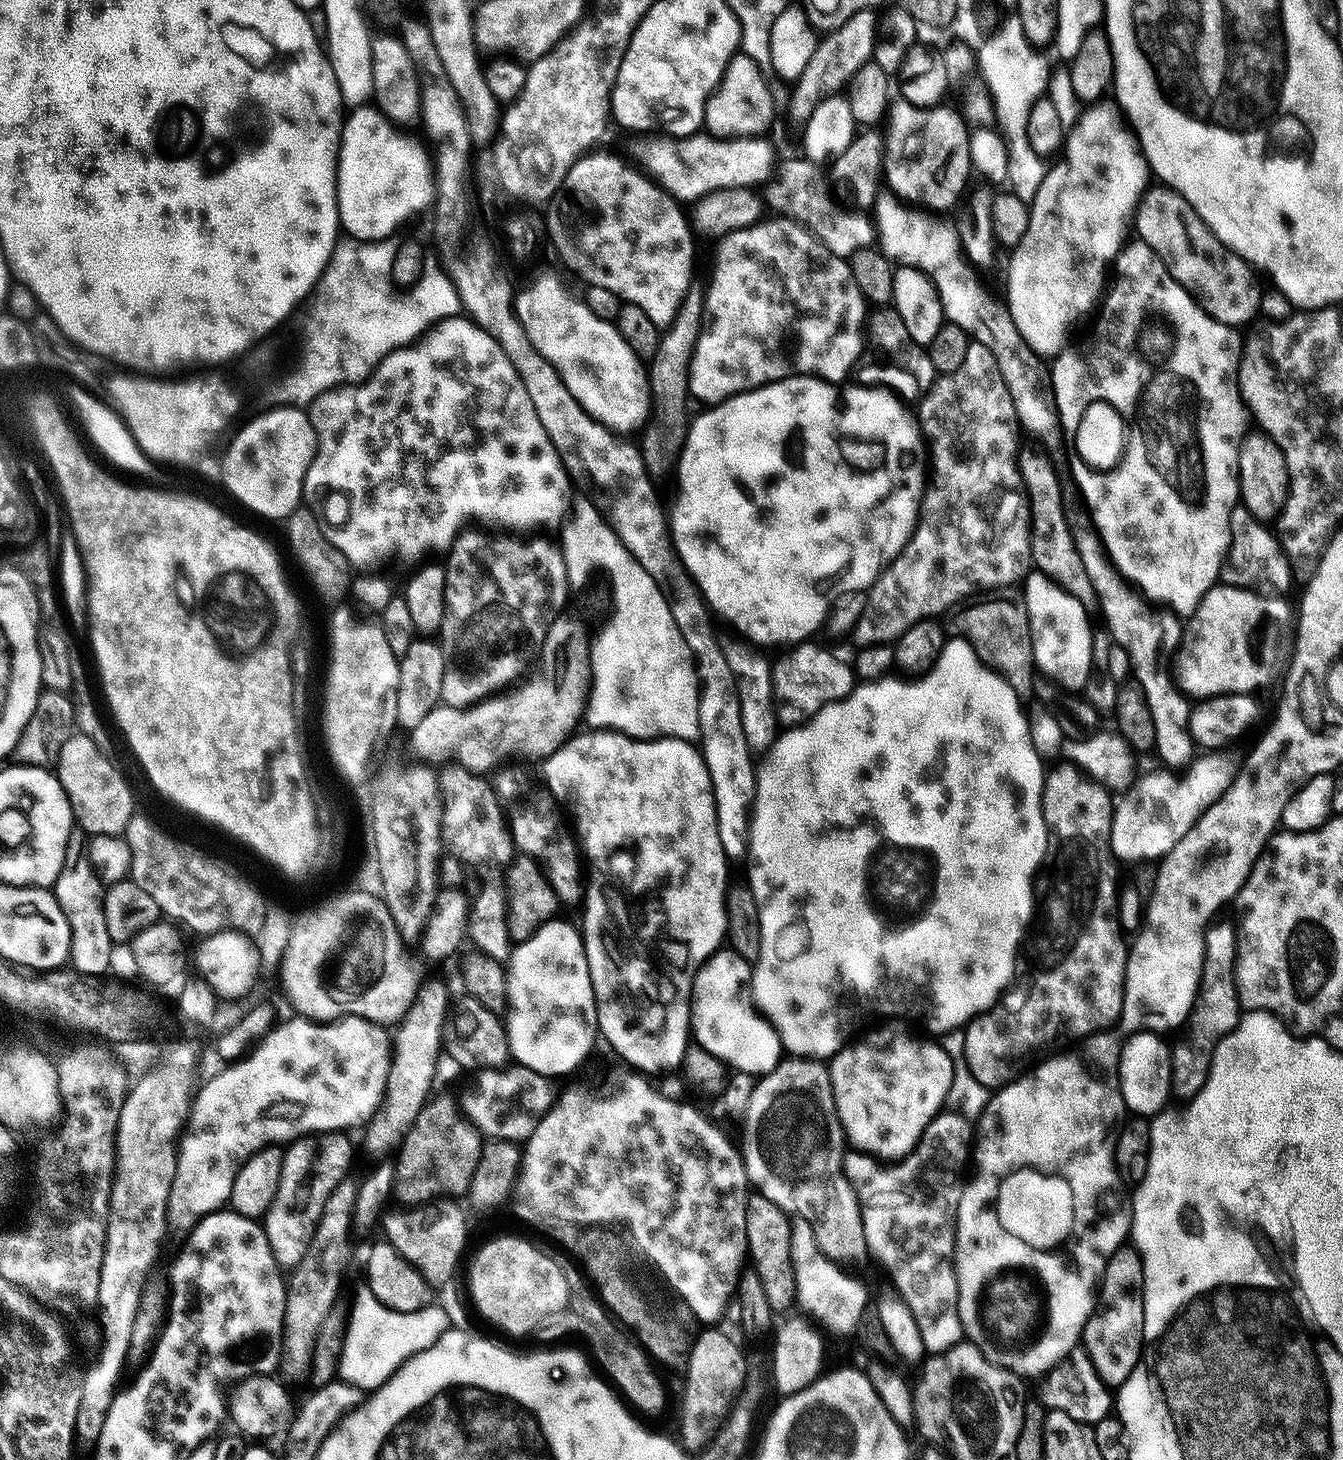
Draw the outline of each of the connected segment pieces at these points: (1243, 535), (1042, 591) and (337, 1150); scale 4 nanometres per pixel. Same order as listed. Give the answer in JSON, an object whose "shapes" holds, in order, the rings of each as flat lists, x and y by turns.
{"shapes":[[[1243,506,1233,508,1230,514,1230,542,1228,552,1224,555,1224,564,1220,567,1220,580,1230,588,1246,588,1261,594,1284,594,1292,584,1292,572,1288,558,1280,549,1280,543,1274,537,1273,531,1265,521,1260,520,1250,510]],[[1032,570,1027,573,1022,584,1026,610,1028,611,1028,625,1032,631,1032,653,1036,659,1036,668,1044,671,1052,680,1057,680,1064,687,1064,690,1080,690,1088,682,1092,675,1092,633,1093,625,1088,625,1089,613,1066,590,1059,588,1049,576,1045,576,1039,570]],[[343,1131,321,1132,301,1136,287,1145,282,1162,282,1178,278,1182,278,1194,270,1206,268,1215,262,1220,268,1245,272,1247,274,1258,281,1269,295,1269,296,1265,304,1261,310,1251,308,1243,313,1243,316,1230,324,1218,324,1207,330,1194,349,1175,348,1167,352,1164,352,1144,344,1136,347,1135]]]}

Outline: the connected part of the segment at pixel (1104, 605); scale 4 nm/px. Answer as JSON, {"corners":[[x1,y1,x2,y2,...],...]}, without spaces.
{"corners":[[1086,526,1085,528,1077,527,1074,535,1076,549,1078,554,1082,554,1086,574,1090,574,1090,582,1096,591,1098,612,1104,615,1103,627,1107,628,1112,635,1113,644,1122,646,1128,651,1128,657,1132,663,1131,675,1142,686,1146,694,1146,702,1150,702,1150,714,1154,714,1154,734,1156,735,1155,755,1160,755,1168,763,1165,765,1169,769,1187,769,1194,760,1194,753,1192,754,1194,741,1188,732,1190,700,1185,693,1180,691,1175,679,1169,675,1170,657,1179,649,1182,639,1181,621,1172,614,1147,616,1144,613,1145,603,1128,593,1130,591,1128,582,1106,559,1095,531]]}

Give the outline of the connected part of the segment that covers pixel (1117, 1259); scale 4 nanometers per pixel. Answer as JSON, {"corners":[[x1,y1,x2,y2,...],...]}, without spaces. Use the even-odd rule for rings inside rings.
{"corners":[[1121,1246,1108,1258,1098,1284,1098,1304,1084,1327,1082,1347,1100,1381,1119,1386,1139,1362,1144,1338,1144,1271,1133,1247]]}

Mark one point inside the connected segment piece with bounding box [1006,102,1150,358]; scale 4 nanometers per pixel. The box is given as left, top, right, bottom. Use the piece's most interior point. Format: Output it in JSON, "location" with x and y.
{"location":[1076,223]}

